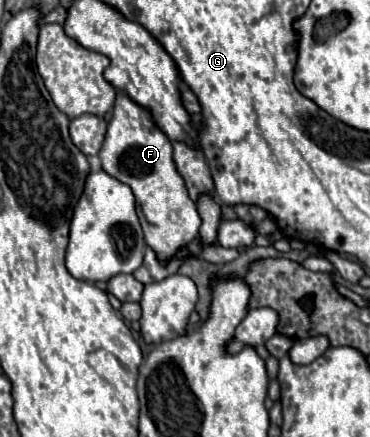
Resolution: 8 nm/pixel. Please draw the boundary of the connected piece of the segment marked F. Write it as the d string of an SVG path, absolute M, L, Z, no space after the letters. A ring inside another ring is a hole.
M119 92L99 158L103 170L109 176L117 178L133 190L145 242L157 252L161 262L167 262L181 246L197 238L201 226L197 206L187 196L187 190L183 188L183 178L179 176L171 154L171 142L153 124L149 112L137 106L127 94Z

